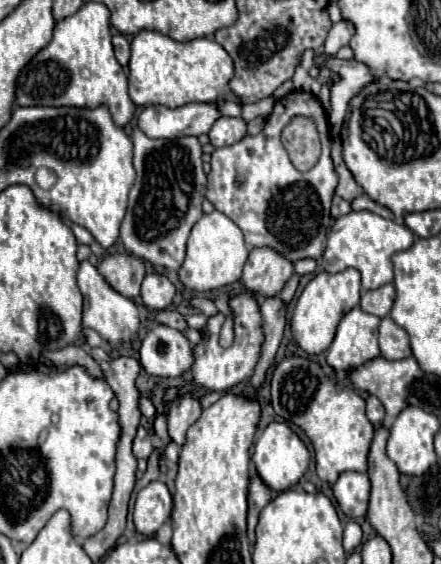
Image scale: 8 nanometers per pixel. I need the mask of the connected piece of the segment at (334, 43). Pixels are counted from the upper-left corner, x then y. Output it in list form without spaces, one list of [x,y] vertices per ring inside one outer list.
[[[341,20],[341,22],[333,24],[331,30],[329,30],[329,36],[325,40],[325,54],[327,56],[335,56],[339,48],[343,48],[343,46],[349,44],[349,40],[351,40],[353,34],[355,34],[355,26],[351,22]]]

